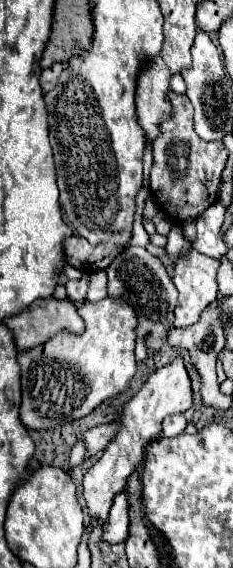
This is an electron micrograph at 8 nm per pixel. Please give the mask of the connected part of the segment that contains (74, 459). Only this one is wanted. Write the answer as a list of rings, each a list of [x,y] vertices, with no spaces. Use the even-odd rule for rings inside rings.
[[[78,440],[76,444],[71,449],[69,455],[69,464],[71,468],[74,468],[82,463],[82,461],[86,458],[85,455],[85,446],[81,440]]]

